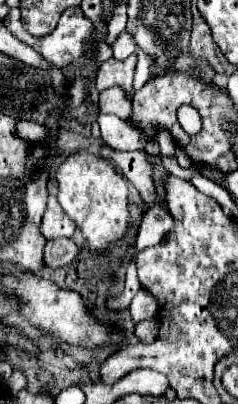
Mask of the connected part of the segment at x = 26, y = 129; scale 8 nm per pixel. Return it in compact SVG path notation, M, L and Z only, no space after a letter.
M20 120L18 122L18 136L22 136L24 140L44 140L48 136L48 130L42 126L42 124L36 124L36 122L26 122L26 120Z

